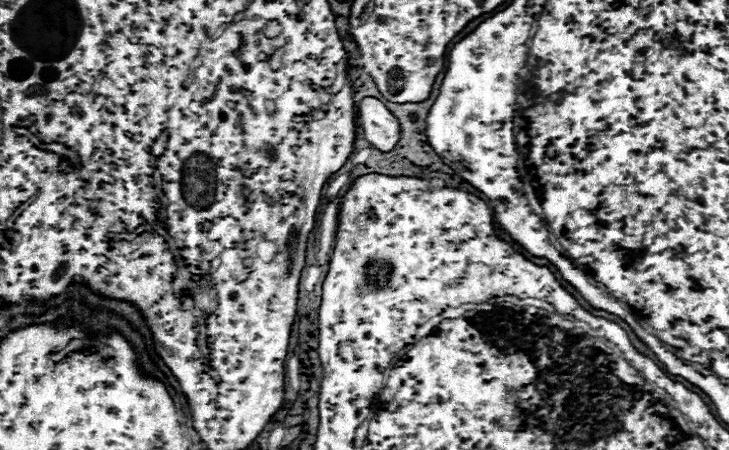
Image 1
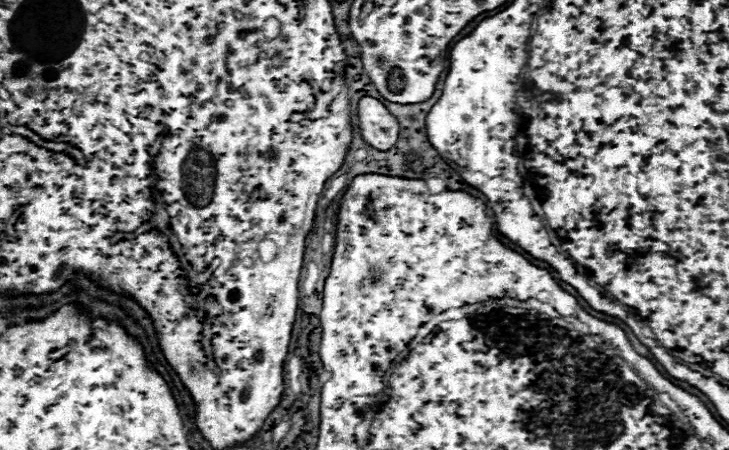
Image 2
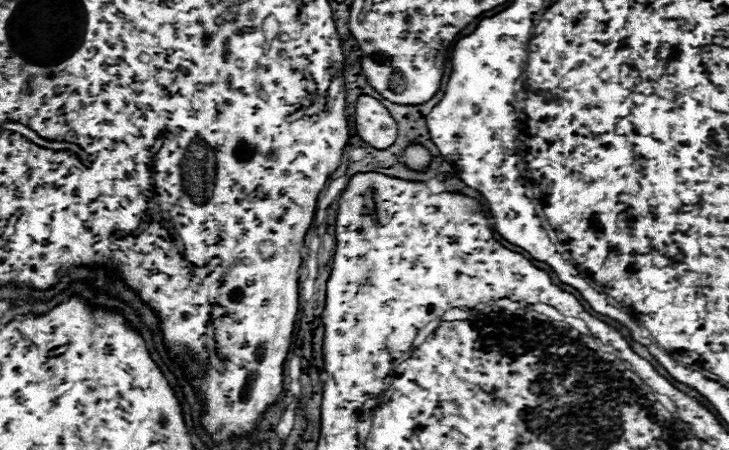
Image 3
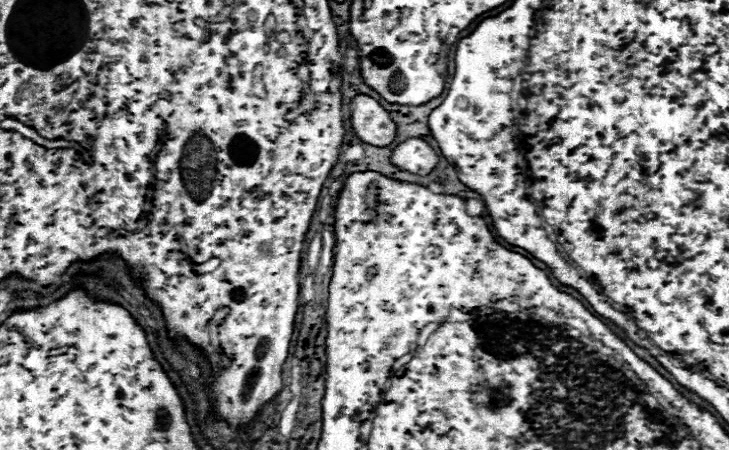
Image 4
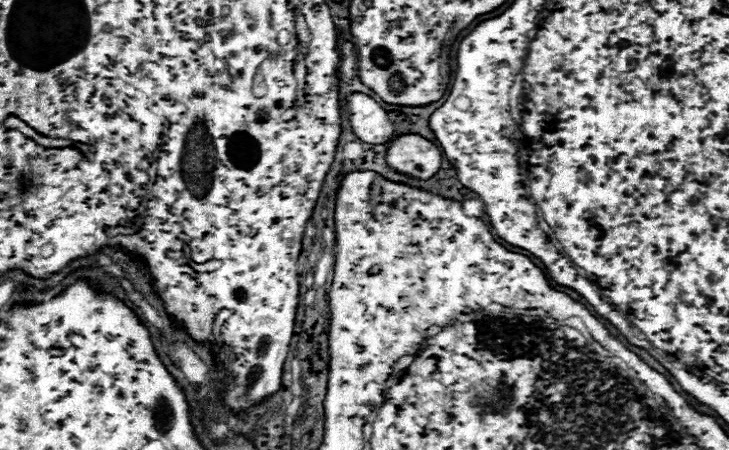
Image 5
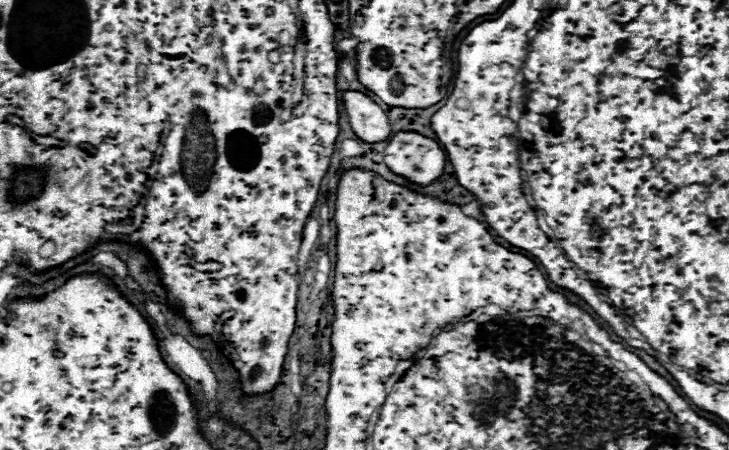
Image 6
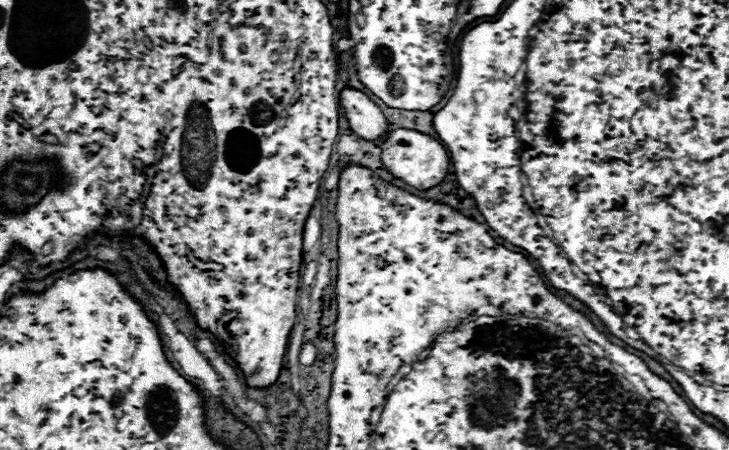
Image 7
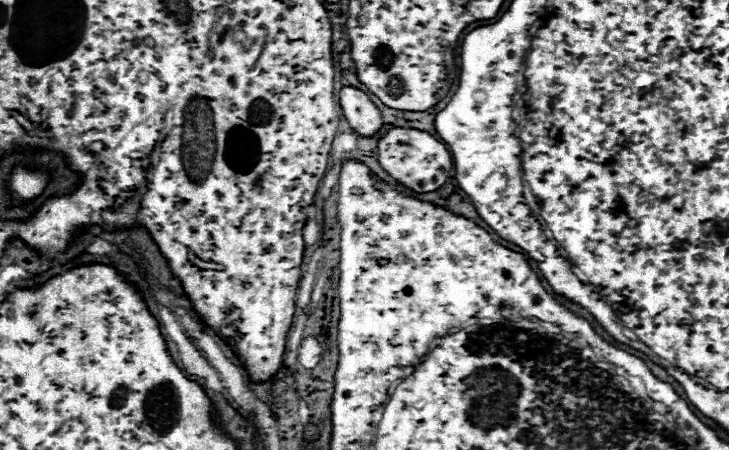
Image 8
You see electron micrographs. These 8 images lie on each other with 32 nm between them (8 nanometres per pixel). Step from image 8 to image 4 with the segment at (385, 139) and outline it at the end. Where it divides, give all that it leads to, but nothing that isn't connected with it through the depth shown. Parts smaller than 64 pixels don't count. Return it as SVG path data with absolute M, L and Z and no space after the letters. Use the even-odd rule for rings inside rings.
M406 138L392 150L390 162L406 172L428 176L438 166L440 154L422 138Z

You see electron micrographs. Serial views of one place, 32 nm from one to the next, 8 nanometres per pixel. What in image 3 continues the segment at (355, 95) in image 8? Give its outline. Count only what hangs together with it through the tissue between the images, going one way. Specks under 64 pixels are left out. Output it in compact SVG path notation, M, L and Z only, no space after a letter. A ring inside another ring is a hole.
M358 96L354 104L354 128L358 136L374 148L388 148L398 136L398 124L390 112L370 96Z

